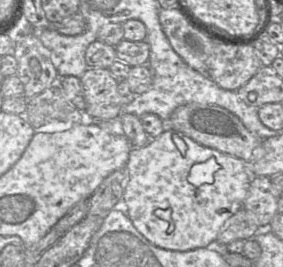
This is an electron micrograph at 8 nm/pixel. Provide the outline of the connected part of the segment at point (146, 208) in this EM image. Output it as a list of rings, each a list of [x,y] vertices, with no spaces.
[[[166,127],[160,136],[155,139],[150,139],[145,146],[141,148],[133,148],[131,150],[128,162],[125,166],[123,200],[127,205],[127,215],[134,227],[156,247],[172,251],[188,251],[197,248],[214,247],[217,246],[218,235],[225,223],[232,215],[244,207],[244,200],[247,196],[252,177],[250,165],[243,160],[206,148],[183,133]]]

